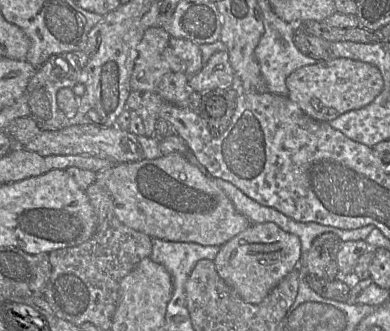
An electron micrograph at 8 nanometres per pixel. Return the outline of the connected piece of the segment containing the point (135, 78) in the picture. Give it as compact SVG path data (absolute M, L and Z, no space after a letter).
M162 27L145 29L138 45L138 57L130 77L132 91L158 93L158 85L164 75L171 72L163 59L163 51L169 45L170 34Z

